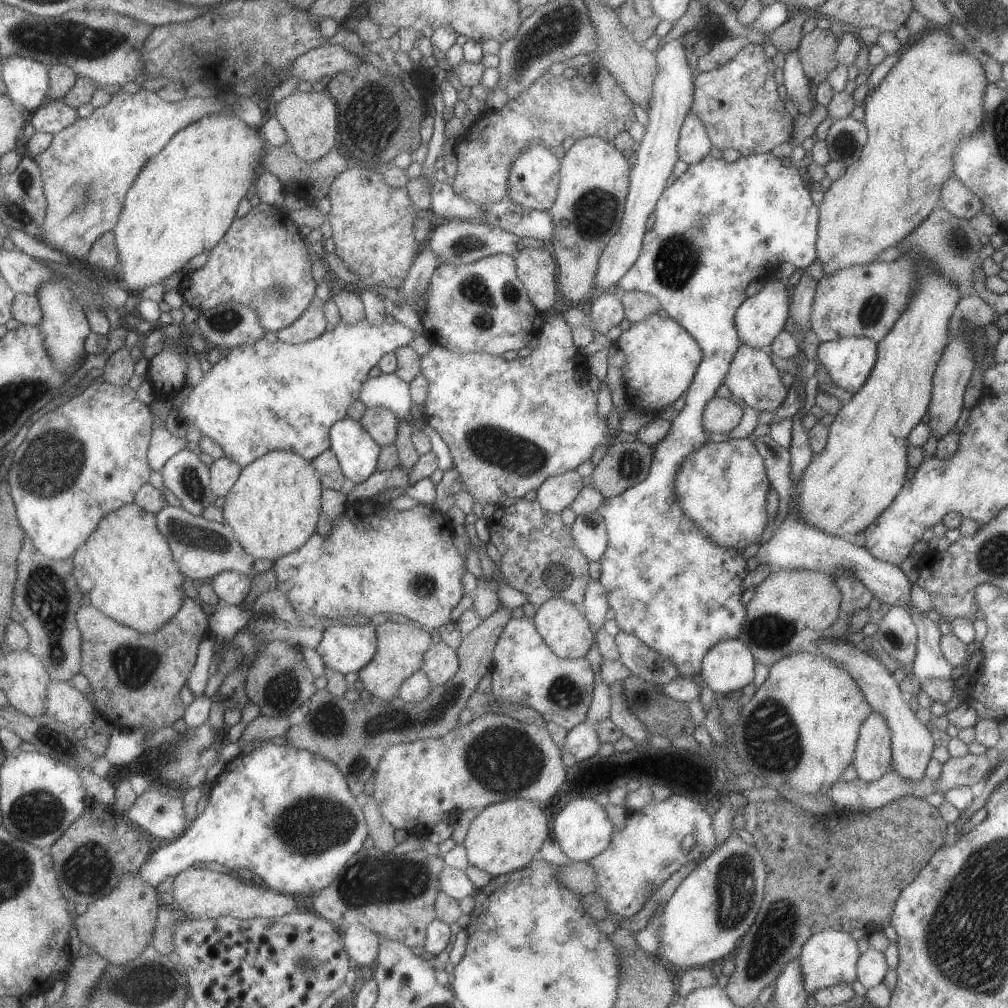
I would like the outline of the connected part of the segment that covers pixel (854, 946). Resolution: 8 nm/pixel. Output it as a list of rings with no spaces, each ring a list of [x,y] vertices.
[[[824,929],[816,933],[803,944],[803,949],[797,958],[806,992],[809,996],[814,996],[818,989],[836,986],[840,983],[852,985],[857,980],[859,958],[858,943],[850,932]]]

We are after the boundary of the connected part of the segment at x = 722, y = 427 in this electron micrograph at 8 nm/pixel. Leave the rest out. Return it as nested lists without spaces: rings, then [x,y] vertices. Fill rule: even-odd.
[[[714,397],[705,406],[703,425],[709,433],[729,433],[740,424],[744,411],[732,399]]]

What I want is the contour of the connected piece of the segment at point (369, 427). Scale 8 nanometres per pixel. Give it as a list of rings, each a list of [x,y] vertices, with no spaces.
[[[384,407],[367,408],[359,421],[381,447],[395,442],[399,420],[391,410]]]

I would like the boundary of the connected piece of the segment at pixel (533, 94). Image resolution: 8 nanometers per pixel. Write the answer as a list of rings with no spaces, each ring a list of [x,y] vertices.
[[[604,66],[571,79],[546,73],[518,98],[500,110],[488,110],[455,140],[458,160],[453,189],[463,199],[486,209],[500,202],[509,191],[509,171],[518,155],[534,145],[555,150],[566,137],[578,141],[597,136],[612,143],[617,134],[628,131],[637,121],[634,104],[616,77]]]

